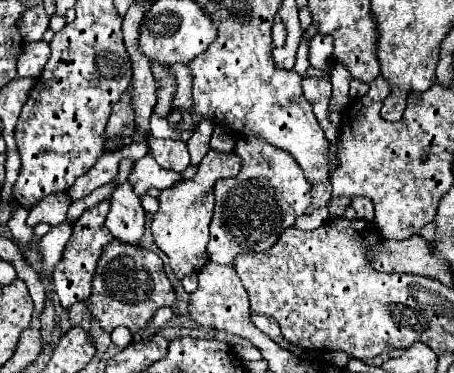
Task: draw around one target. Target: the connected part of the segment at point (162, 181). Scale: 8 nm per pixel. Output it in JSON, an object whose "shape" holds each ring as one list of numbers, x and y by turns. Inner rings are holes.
{"shape":[[144,156,144,158,136,160,136,166,134,166,128,182,132,184,132,188,138,196,144,196,148,188,164,190,164,188,178,184,180,174,172,172,172,170,164,170,156,164,156,160,152,156]]}

